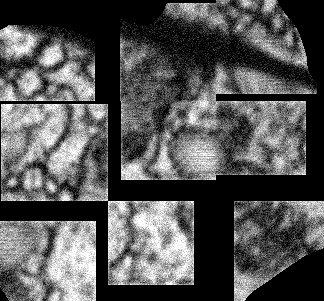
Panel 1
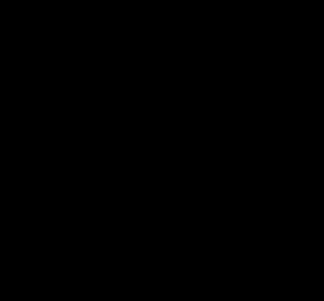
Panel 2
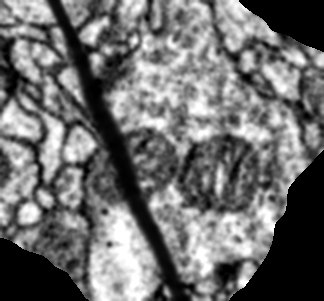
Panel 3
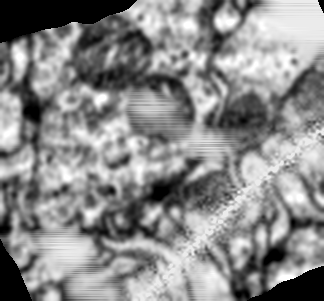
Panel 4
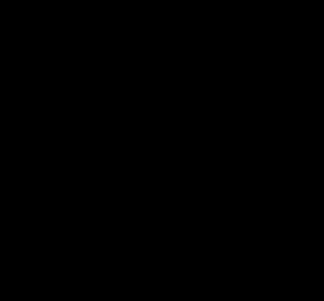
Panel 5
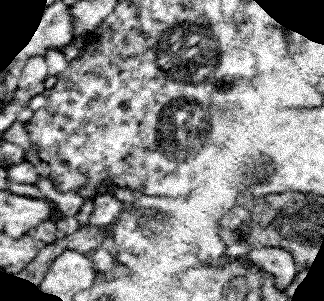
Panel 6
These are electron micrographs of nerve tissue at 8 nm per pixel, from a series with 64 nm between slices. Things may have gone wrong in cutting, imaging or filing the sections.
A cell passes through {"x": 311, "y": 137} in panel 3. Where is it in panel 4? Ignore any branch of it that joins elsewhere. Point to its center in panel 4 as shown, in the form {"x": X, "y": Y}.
{"x": 19, "y": 57}

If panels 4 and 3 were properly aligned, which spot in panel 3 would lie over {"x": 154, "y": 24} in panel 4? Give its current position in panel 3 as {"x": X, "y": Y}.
{"x": 201, "y": 223}

